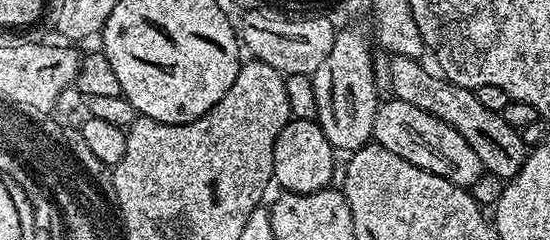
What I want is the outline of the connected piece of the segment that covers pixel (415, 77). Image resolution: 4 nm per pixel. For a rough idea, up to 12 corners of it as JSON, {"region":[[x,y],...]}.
{"region":[[393,56],[389,88],[463,134],[484,171],[519,174],[524,135],[474,89]]}

